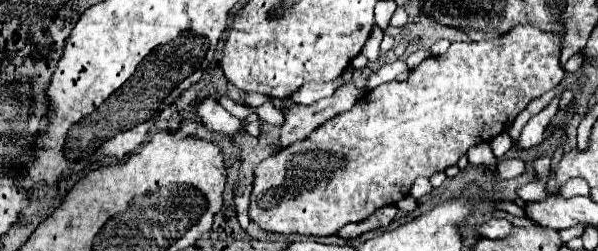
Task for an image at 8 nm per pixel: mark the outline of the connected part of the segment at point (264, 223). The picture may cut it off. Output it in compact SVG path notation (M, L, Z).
M519 23L517 27L513 27L513 31L491 39L491 41L453 41L449 51L445 55L431 55L427 57L419 67L415 67L409 77L405 81L387 81L379 87L375 87L373 91L369 91L369 95L365 93L351 111L341 113L333 119L329 119L327 123L323 123L319 129L315 129L307 139L303 139L301 143L293 143L285 149L281 149L277 155L267 157L265 161L261 161L255 169L255 181L253 181L253 193L251 193L251 205L249 205L249 217L251 221L255 221L261 229L265 231L275 231L275 233L303 233L303 235L333 235L337 233L343 225L347 223L357 223L367 219L371 213L375 213L379 207L383 205L395 205L399 199L403 199L413 181L417 177L431 177L437 171L445 171L451 165L457 165L459 157L465 155L473 145L479 143L487 143L491 141L495 135L505 133L513 119L537 97L541 97L543 93L547 93L549 89L553 89L555 85L559 85L559 81L563 79L563 69L559 63L559 55L561 55L561 43L563 43L565 33L563 31L541 31L539 27L533 27L531 23Z

